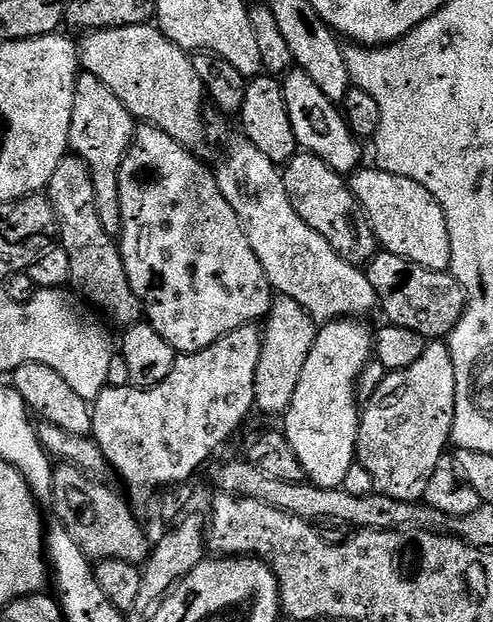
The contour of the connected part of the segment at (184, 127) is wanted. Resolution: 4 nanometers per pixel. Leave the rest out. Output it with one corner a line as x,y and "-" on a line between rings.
140,23
134,27
112,27
90,31
79,43
79,58
88,74
99,77
130,113
134,120
157,127
167,137
179,141
187,150
202,153
209,147
205,128
205,87
195,73
192,58
156,26

